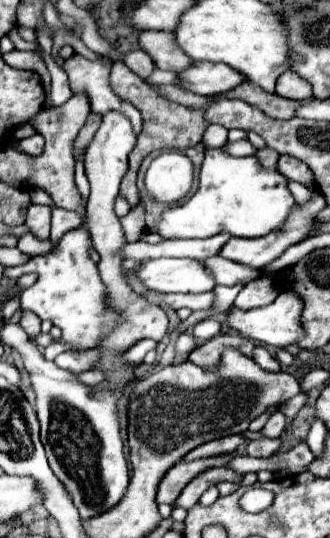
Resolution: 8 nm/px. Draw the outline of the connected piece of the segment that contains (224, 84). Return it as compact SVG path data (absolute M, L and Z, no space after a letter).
M194 63L182 71L182 87L196 95L224 95L232 87L244 83L244 75L224 63Z

